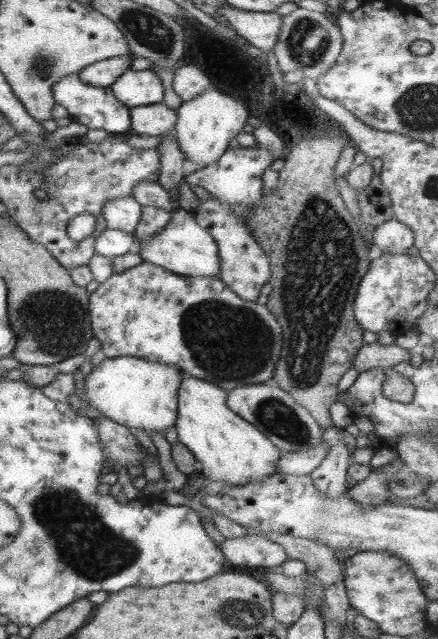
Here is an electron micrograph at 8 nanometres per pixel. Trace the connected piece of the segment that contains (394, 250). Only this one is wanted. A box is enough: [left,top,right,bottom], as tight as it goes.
[372,218,414,255]

